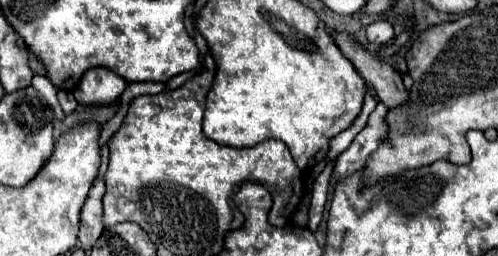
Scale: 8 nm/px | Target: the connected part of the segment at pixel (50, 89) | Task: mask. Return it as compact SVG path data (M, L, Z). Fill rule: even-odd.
M36 74L33 76L31 84L34 86L38 94L50 104L56 118L58 118L58 120L64 120L64 112L62 112L62 108L57 99L58 90L48 78L46 78L45 75Z

